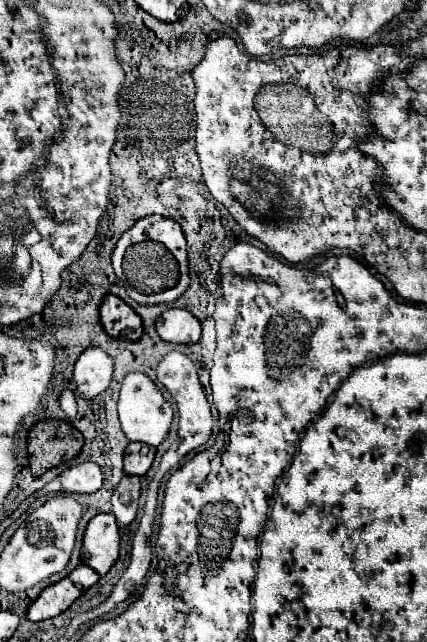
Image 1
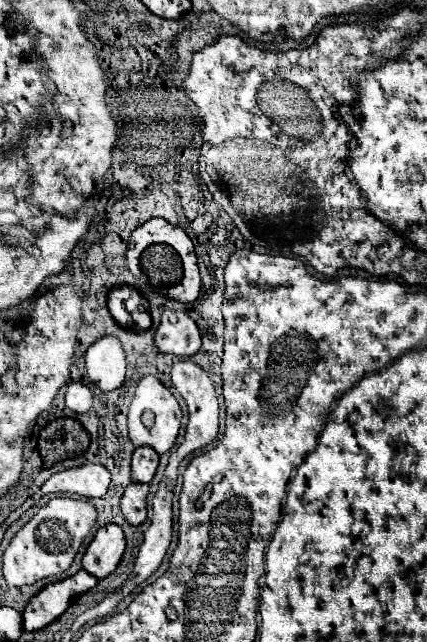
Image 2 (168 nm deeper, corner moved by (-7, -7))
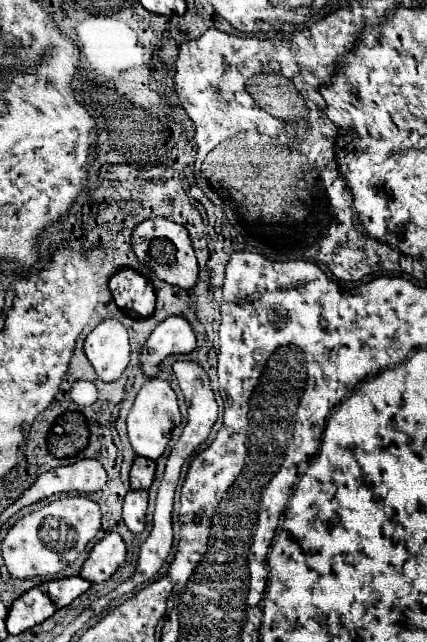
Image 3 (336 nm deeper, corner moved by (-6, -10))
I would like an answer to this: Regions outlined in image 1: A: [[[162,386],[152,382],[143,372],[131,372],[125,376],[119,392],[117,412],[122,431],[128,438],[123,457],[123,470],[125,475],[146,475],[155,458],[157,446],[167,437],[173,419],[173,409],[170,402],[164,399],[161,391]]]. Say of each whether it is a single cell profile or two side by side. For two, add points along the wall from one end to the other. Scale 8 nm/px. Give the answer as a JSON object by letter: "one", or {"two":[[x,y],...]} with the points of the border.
{"A":{"two":[[129,441],[141,441],[156,447]]}}

